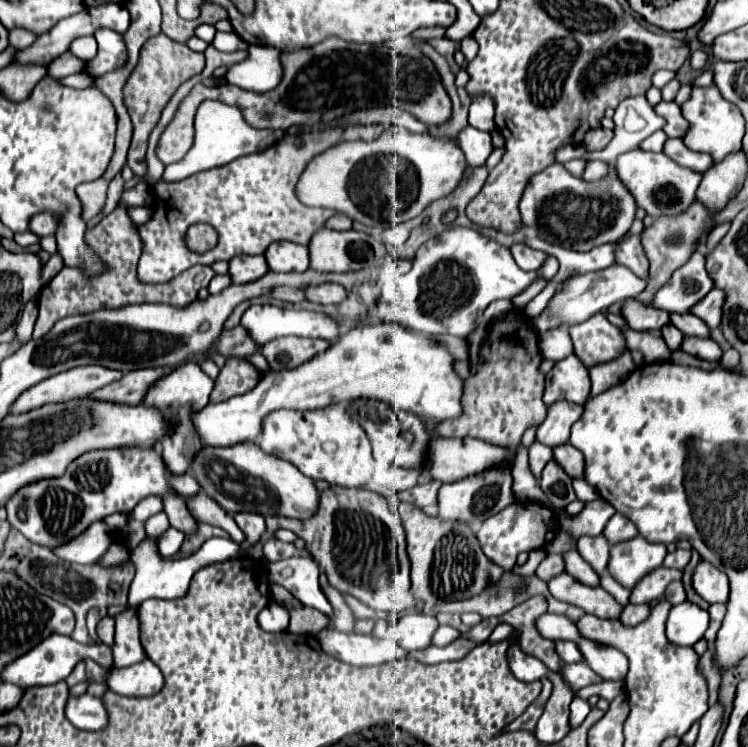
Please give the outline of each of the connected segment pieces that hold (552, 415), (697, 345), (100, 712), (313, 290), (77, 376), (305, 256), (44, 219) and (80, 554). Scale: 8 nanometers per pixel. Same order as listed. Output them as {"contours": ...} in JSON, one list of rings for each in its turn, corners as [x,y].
{"contours":[[[[559,401],[551,405],[547,411],[547,419],[537,429],[537,441],[547,447],[565,445],[569,441],[569,429],[581,417],[581,413],[583,407],[569,401]]],[[[685,337],[683,341],[683,351],[687,351],[689,355],[695,355],[703,361],[721,361],[723,351],[721,347],[713,341],[713,339],[695,339],[695,337]]],[[[81,695],[81,697],[69,697],[65,707],[67,719],[83,731],[101,731],[109,725],[109,713],[99,697]]],[[[323,283],[323,287],[309,287],[307,291],[307,299],[313,303],[321,303],[321,305],[335,305],[347,299],[347,289],[343,287],[335,287],[335,283]]],[[[101,365],[77,367],[59,375],[53,375],[19,395],[19,399],[11,405],[11,413],[23,413],[35,407],[43,407],[47,403],[69,401],[83,395],[89,395],[109,383],[121,379],[121,371],[107,369]]],[[[271,243],[267,249],[267,265],[271,271],[297,271],[303,273],[309,269],[309,249],[299,243]]],[[[43,211],[43,213],[37,213],[35,219],[31,219],[31,231],[39,237],[45,237],[45,235],[55,235],[57,233],[57,227],[59,227],[59,219],[55,213],[51,211]]],[[[103,521],[93,523],[85,535],[79,535],[79,539],[75,539],[75,543],[69,543],[67,547],[59,547],[57,553],[61,559],[69,561],[69,563],[79,563],[79,565],[97,565],[101,561],[101,557],[107,553],[107,549],[111,547],[115,537],[115,531],[111,531],[111,527]]]]}

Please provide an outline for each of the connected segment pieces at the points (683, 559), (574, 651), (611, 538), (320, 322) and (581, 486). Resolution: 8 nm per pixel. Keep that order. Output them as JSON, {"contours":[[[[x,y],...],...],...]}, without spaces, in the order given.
{"contours":[[[[675,549],[673,553],[667,553],[663,565],[665,567],[673,567],[673,569],[683,569],[691,559],[691,551],[685,551],[685,549]]],[[[557,639],[553,643],[555,643],[555,651],[561,657],[561,661],[565,661],[565,663],[577,663],[577,661],[583,659],[581,651],[577,649],[577,645],[573,641],[561,641],[561,639]]],[[[615,513],[613,519],[609,519],[603,535],[607,537],[607,541],[609,541],[611,545],[615,545],[615,543],[621,543],[621,541],[627,541],[627,539],[637,537],[639,531],[637,531],[637,527],[635,527],[625,515]]],[[[251,305],[239,323],[247,335],[255,341],[257,351],[263,351],[263,347],[273,341],[273,339],[281,339],[281,337],[309,337],[309,339],[327,339],[327,341],[335,341],[341,331],[339,327],[335,327],[335,323],[331,323],[331,319],[327,319],[327,315],[323,313],[315,313],[315,311],[305,311],[305,309],[281,309],[275,305]]],[[[583,479],[573,481],[573,489],[575,489],[575,493],[577,493],[577,499],[583,501],[583,503],[595,501],[595,499],[599,497],[599,493],[597,493],[597,491],[587,483],[587,481],[583,481]]]]}

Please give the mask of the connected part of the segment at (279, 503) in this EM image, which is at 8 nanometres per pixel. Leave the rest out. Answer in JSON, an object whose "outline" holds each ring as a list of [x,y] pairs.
{"outline":[[[245,441],[233,447],[203,447],[191,465],[201,489],[207,491],[227,513],[257,513],[263,517],[281,515],[289,519],[309,519],[317,513],[321,491],[315,479],[303,475],[295,465],[275,459],[259,449],[257,443]]]}

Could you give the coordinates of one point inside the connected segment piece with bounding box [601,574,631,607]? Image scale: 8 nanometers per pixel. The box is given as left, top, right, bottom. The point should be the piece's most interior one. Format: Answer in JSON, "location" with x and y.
{"location":[618,592]}

